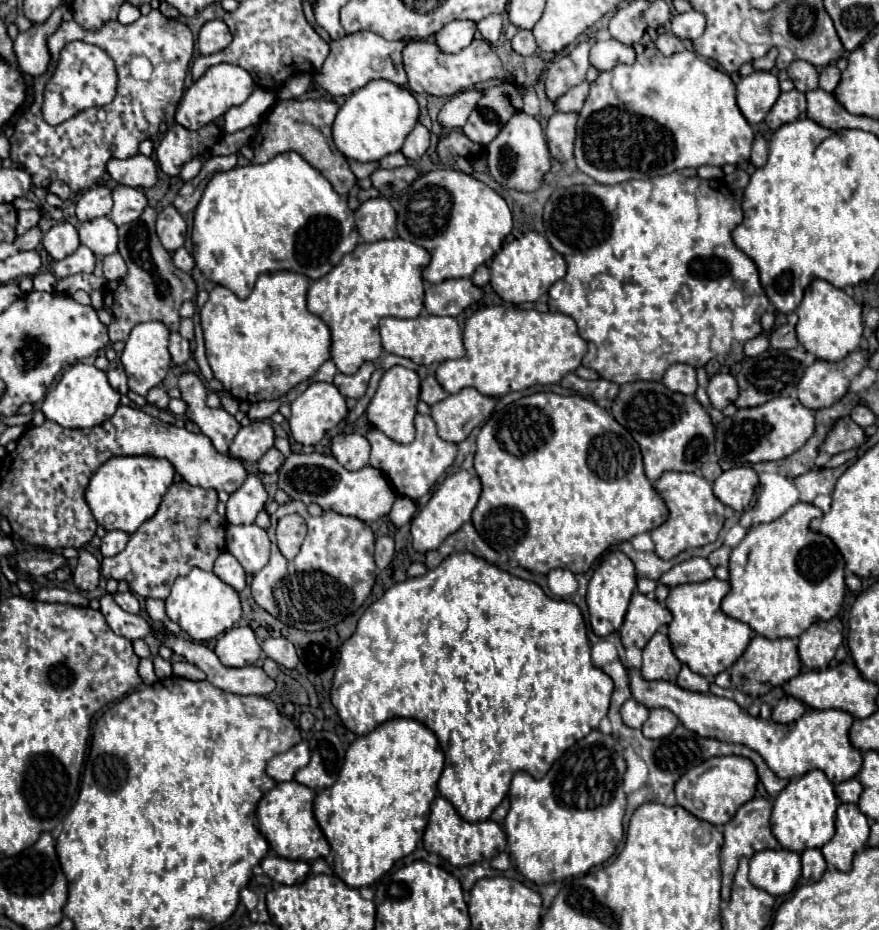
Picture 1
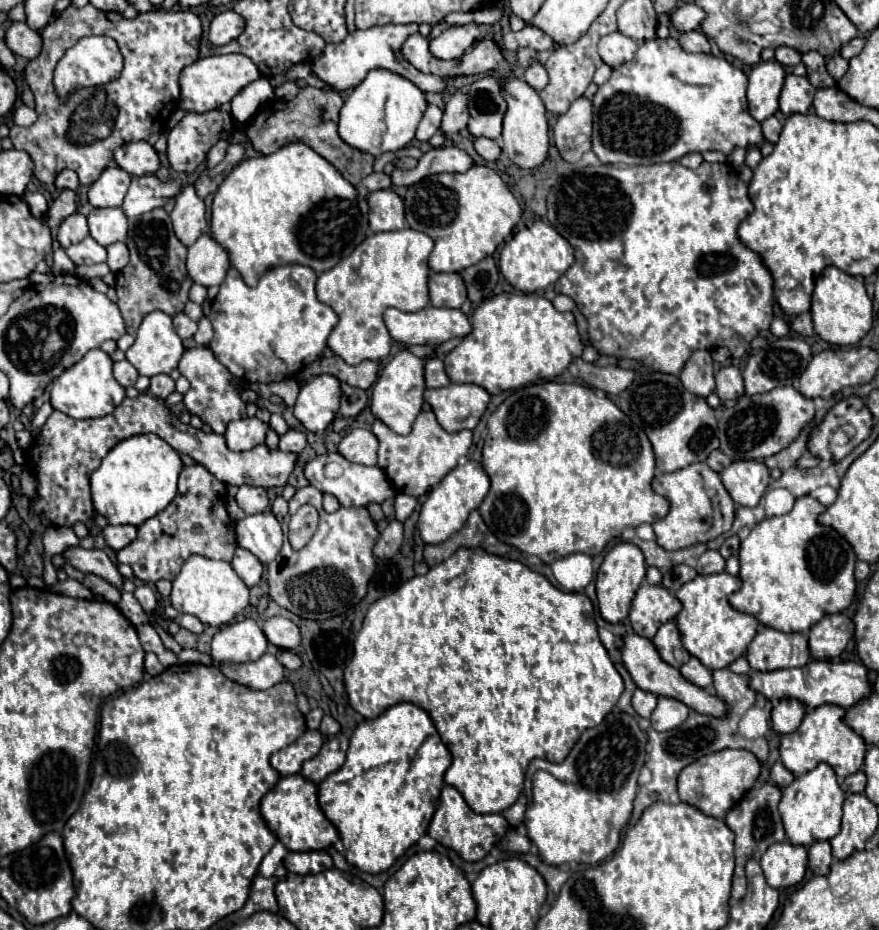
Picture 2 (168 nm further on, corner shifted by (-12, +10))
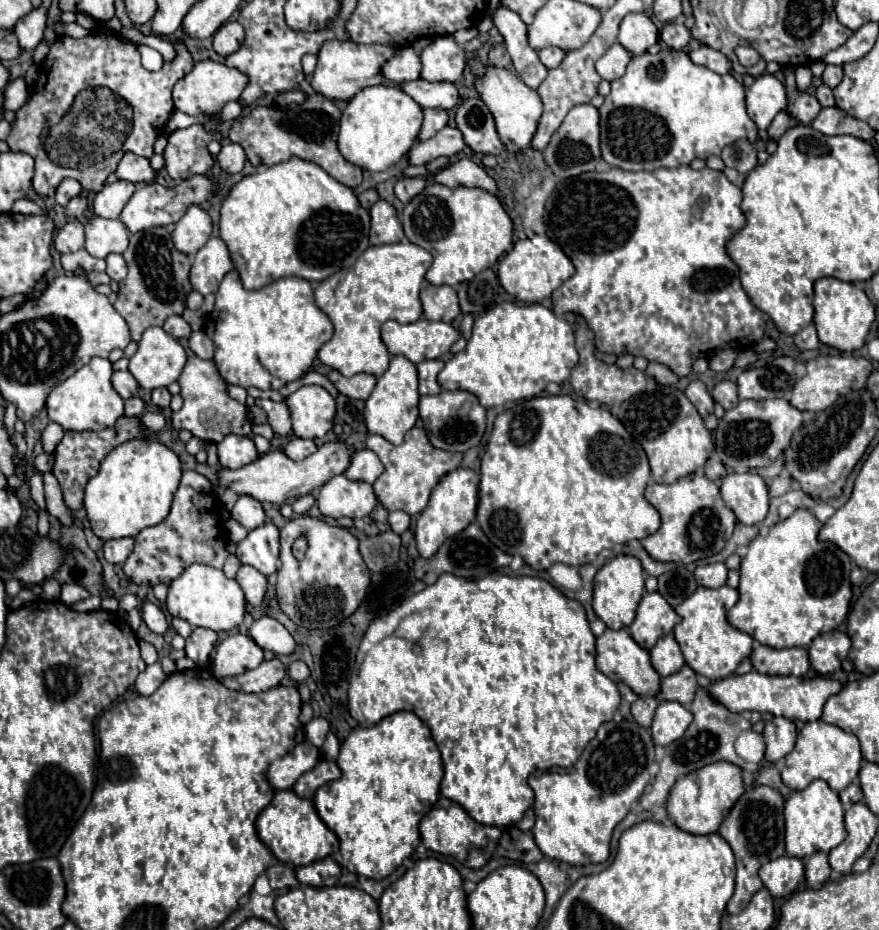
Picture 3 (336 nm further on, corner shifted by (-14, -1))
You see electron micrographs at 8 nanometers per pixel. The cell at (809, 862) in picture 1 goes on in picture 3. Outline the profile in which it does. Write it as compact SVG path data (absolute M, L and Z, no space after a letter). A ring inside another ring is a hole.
M816 852L814 856L804 860L806 866L806 884L808 888L822 888L824 882L830 878L830 864L826 852Z

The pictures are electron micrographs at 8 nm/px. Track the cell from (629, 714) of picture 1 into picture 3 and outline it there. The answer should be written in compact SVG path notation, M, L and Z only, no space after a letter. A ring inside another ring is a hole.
M640 696L640 698L632 704L632 716L634 716L634 720L636 720L640 726L650 728L652 718L654 718L654 712L656 712L656 706L658 706L658 702L656 702L652 696Z

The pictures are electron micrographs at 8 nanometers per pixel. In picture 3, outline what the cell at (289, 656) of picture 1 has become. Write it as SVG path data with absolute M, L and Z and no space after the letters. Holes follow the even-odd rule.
M270 616L258 618L250 626L248 634L262 650L270 650L274 654L292 654L294 646L296 646L292 634L278 620L274 620Z

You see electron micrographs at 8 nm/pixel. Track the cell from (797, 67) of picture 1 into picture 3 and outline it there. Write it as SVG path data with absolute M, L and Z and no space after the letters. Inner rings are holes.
M818 86L816 88L816 92L814 92L814 96L818 98L818 102L820 102L820 106L822 108L826 108L826 106L834 106L834 94L832 94L832 90L828 88L828 86Z

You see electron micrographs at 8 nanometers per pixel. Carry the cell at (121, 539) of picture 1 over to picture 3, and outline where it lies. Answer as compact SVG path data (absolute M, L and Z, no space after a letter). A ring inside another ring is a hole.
M118 538L104 542L104 558L110 564L124 562L132 550L134 550L134 538Z

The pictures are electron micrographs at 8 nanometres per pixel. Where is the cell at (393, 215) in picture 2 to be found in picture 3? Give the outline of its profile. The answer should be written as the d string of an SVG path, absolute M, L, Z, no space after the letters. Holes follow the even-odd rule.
M378 200L370 208L370 218L372 218L372 228L370 228L372 244L394 244L404 240L404 230L396 216L396 210L386 200Z

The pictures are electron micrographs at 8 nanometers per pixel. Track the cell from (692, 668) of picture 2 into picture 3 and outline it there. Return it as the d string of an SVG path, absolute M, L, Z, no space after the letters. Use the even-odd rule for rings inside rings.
M682 666L678 672L660 678L660 690L656 700L676 700L680 704L690 704L696 692L696 674L690 666Z

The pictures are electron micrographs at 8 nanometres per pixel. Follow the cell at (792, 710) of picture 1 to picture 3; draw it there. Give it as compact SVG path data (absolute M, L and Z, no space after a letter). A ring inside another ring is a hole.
M776 716L774 720L766 722L762 736L764 736L764 742L766 742L764 758L768 762L778 762L796 744L796 726L788 718Z

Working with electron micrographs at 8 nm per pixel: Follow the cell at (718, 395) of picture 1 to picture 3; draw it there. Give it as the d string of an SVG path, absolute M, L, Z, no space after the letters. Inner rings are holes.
M724 380L724 382L718 382L712 390L712 398L724 408L724 410L730 410L734 408L734 404L738 404L738 392L736 392L736 384L730 382L730 380Z

